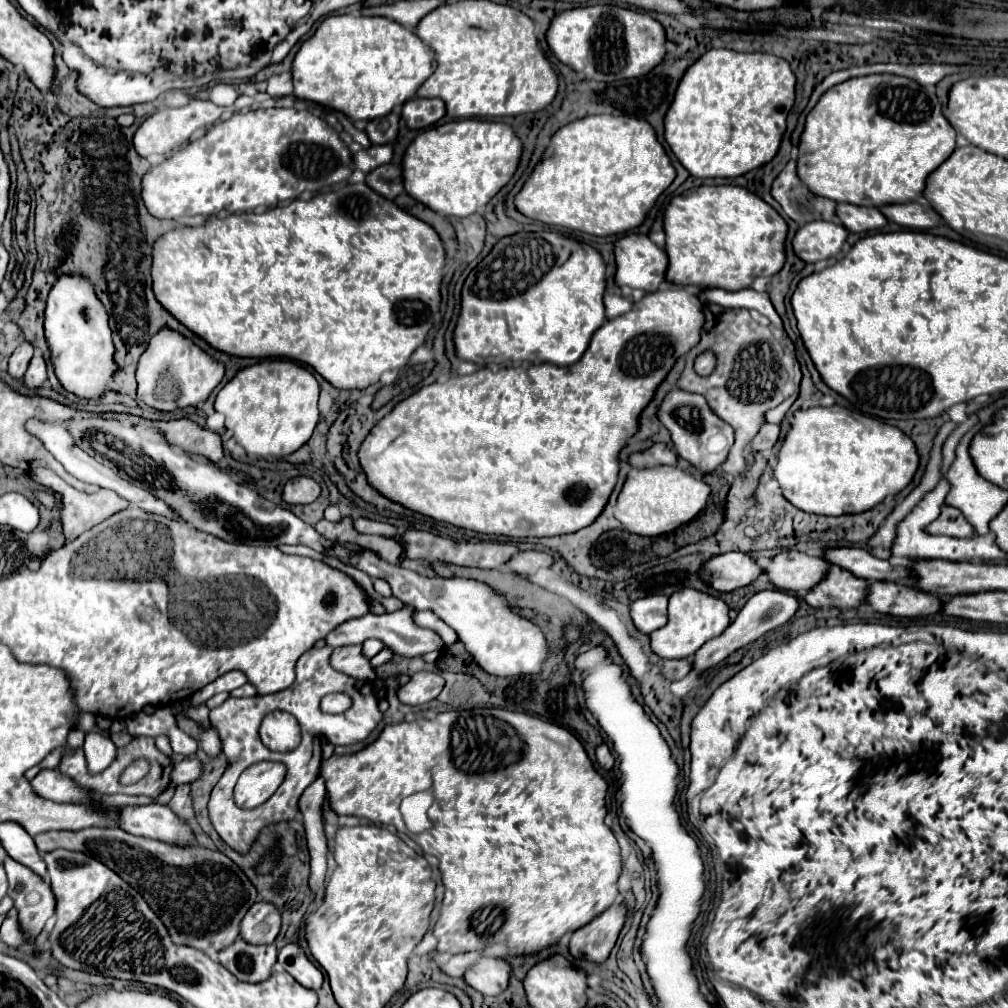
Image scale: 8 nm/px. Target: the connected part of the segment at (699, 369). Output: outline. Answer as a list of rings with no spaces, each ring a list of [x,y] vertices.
[[[705,351],[701,353],[694,363],[694,369],[700,376],[706,377],[710,375],[710,372],[714,370],[716,366],[716,358],[712,355],[712,352]]]

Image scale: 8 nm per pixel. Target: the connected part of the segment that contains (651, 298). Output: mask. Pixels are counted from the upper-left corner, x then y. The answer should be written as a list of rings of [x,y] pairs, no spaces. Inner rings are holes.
[[[662,288],[646,294],[642,300],[632,304],[632,310],[604,322],[592,336],[590,346],[582,354],[582,358],[572,366],[554,366],[554,364],[538,364],[530,368],[502,368],[490,370],[480,368],[470,376],[452,376],[446,382],[434,382],[424,386],[396,404],[396,408],[386,414],[374,428],[368,438],[364,438],[364,446],[360,446],[360,466],[368,474],[368,482],[380,490],[380,494],[412,512],[430,516],[438,522],[450,522],[452,526],[482,532],[482,534],[498,534],[510,538],[542,538],[542,536],[560,536],[570,534],[580,528],[592,524],[608,502],[610,492],[616,486],[618,478],[618,450],[624,446],[628,436],[636,432],[638,414],[650,402],[656,386],[670,372],[674,360],[684,356],[692,346],[700,340],[702,328],[702,302],[688,288]]]

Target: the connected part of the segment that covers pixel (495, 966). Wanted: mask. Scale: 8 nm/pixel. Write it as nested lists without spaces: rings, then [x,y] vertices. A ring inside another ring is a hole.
[[[482,956],[474,966],[464,974],[468,986],[478,990],[484,996],[496,996],[506,990],[510,978],[510,966],[502,958]]]

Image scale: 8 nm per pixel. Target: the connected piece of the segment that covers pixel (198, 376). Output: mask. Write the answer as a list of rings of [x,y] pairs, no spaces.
[[[160,330],[152,336],[148,350],[140,356],[138,362],[138,398],[160,410],[172,412],[176,408],[200,406],[208,400],[212,390],[220,384],[224,376],[224,366],[194,346],[190,340],[182,338],[174,330]]]

